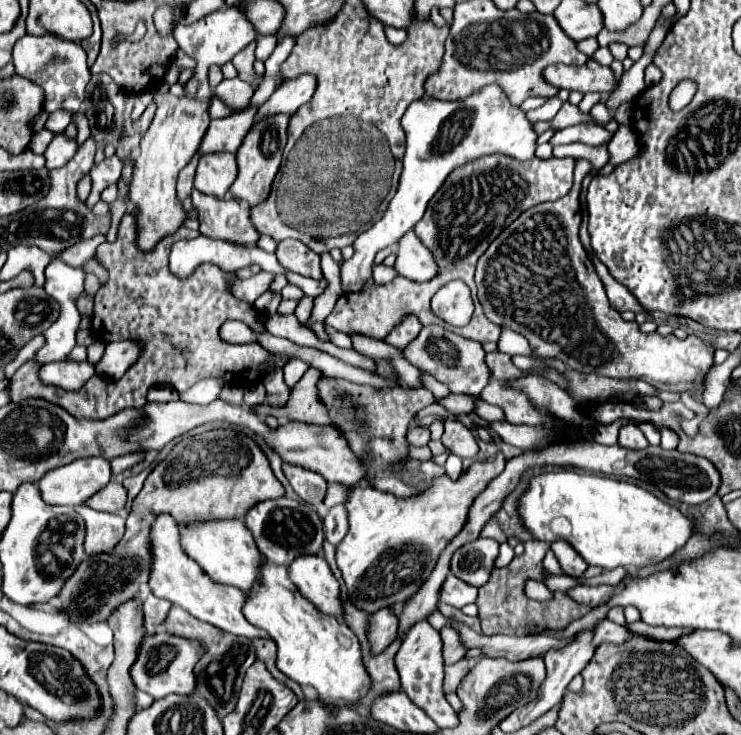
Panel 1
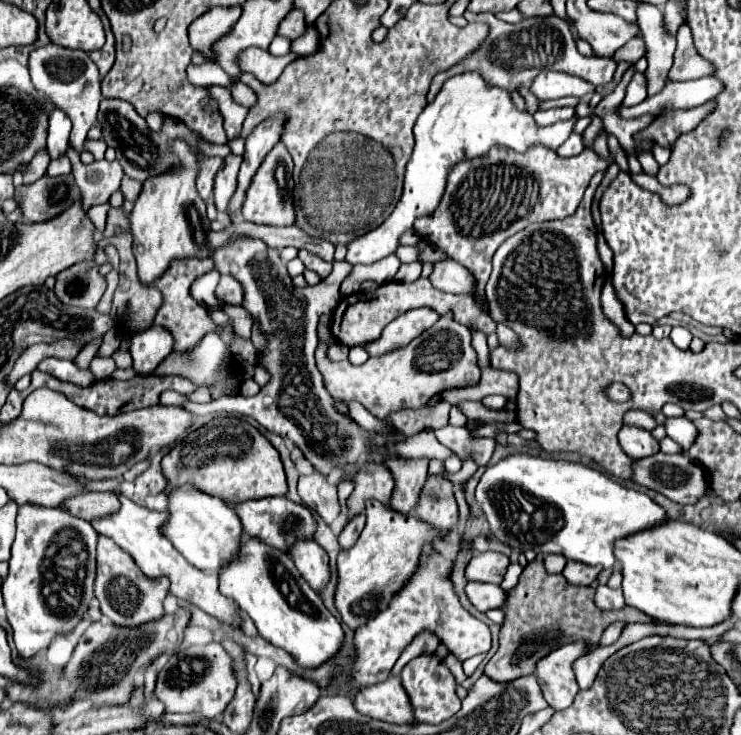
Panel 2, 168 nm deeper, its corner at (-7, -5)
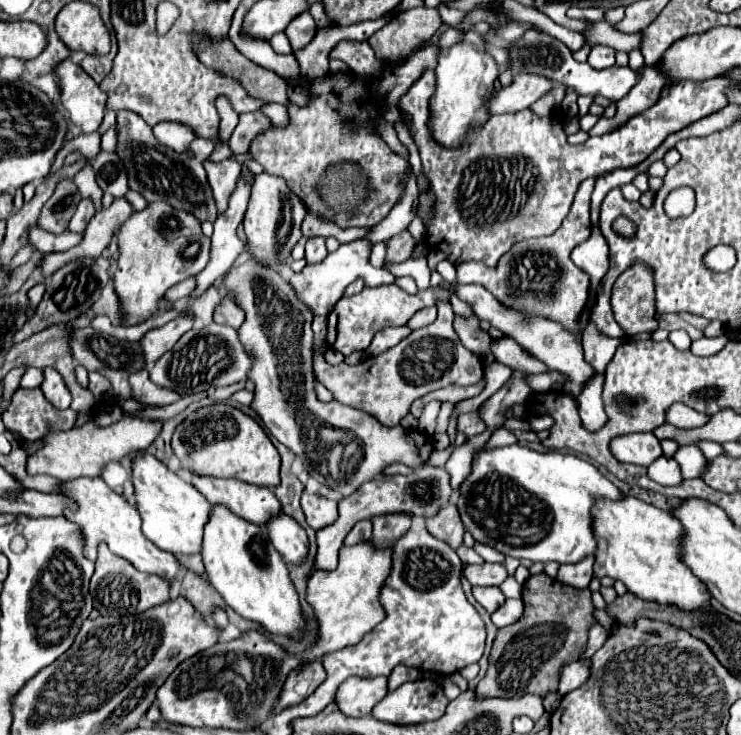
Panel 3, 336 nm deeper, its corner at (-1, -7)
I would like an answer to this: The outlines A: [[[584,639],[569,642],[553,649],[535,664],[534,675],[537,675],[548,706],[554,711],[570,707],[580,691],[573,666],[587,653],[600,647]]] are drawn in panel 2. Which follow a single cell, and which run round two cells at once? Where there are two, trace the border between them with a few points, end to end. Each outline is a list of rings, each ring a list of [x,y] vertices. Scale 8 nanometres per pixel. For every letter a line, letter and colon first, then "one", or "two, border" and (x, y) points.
A: one

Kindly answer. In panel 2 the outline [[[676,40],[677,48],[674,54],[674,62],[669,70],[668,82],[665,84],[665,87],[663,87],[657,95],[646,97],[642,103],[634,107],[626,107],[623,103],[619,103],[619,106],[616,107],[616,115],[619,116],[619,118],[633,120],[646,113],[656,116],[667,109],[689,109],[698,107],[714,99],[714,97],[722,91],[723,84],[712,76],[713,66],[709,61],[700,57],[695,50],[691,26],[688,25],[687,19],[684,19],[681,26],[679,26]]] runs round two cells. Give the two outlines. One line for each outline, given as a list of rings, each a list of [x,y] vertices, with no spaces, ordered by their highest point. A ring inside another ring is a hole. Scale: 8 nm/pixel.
[[[687,19],[679,26],[676,40],[677,48],[668,80],[680,82],[712,76],[713,66],[695,50],[691,26],[688,25]]]
[[[713,76],[680,82],[668,80],[661,92],[653,97],[646,97],[639,105],[626,107],[619,103],[616,115],[621,119],[633,120],[646,113],[656,116],[667,109],[698,107],[714,99],[722,91],[722,87],[721,81]]]

